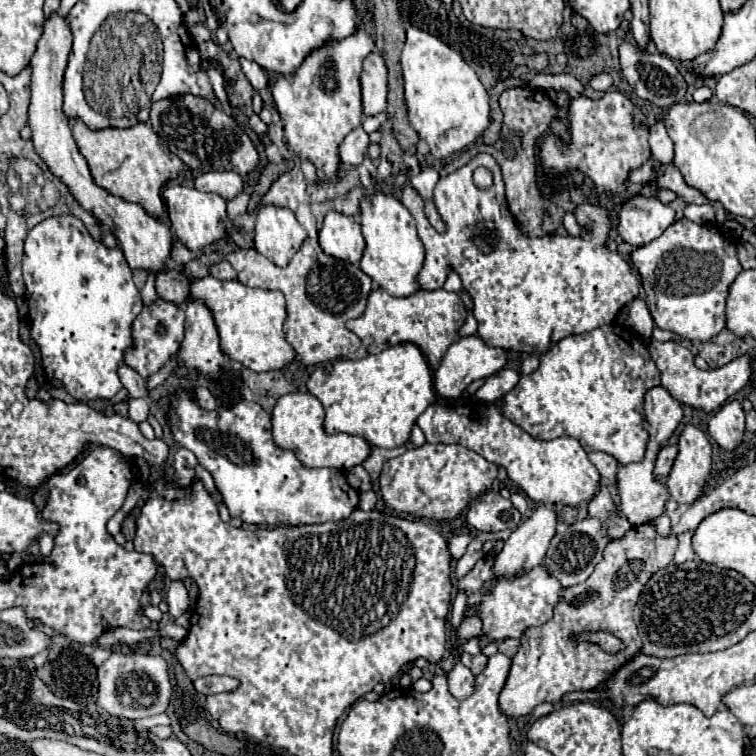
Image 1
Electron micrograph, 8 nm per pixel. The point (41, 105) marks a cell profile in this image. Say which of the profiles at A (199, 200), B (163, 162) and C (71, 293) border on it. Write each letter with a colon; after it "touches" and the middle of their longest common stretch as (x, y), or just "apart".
A: touches (171, 229)
B: touches (99, 185)
C: touches (125, 259)

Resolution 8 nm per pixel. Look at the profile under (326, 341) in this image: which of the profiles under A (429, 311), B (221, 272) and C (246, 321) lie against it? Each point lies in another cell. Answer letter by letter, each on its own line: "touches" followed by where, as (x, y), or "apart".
A: touches (357, 317)
B: touches (232, 267)
C: touches (285, 308)

